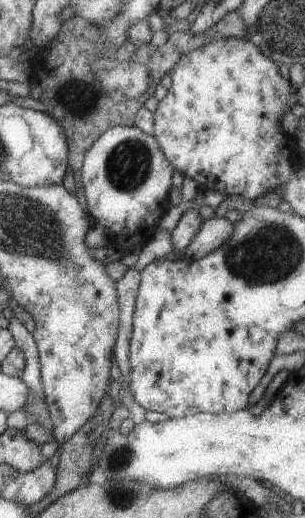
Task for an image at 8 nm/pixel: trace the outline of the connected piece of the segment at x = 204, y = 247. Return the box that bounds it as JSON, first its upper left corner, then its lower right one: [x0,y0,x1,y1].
[184,217,232,259]

